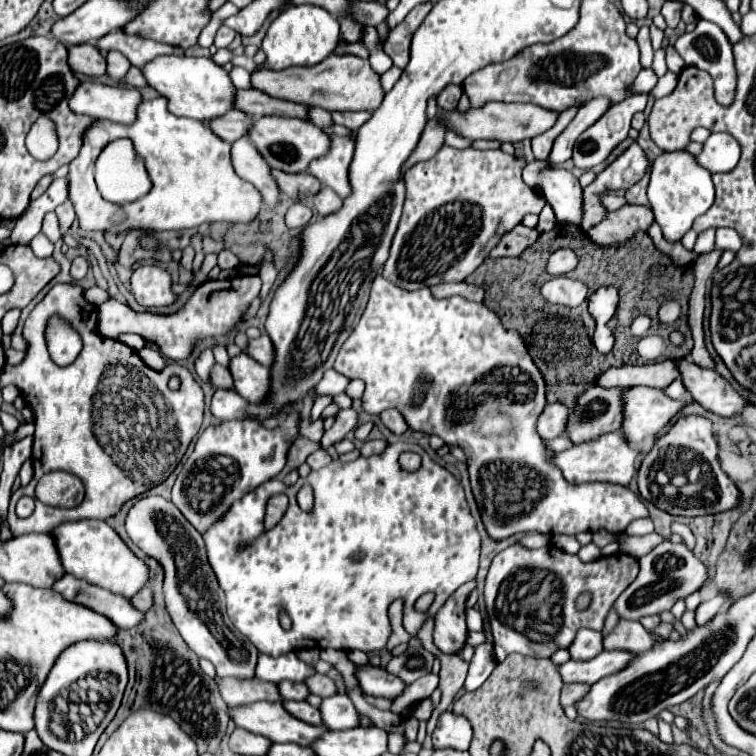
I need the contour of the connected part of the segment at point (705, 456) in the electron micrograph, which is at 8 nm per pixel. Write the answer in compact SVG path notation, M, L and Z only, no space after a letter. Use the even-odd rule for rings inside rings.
M696 415L680 417L656 439L654 447L642 455L642 463L638 467L638 491L658 509L684 517L728 511L738 505L740 497L732 479L720 469L712 423Z

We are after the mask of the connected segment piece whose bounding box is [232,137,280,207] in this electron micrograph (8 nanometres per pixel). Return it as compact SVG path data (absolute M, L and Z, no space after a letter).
M246 137L232 143L232 167L236 169L236 175L260 191L266 205L274 207L280 201L280 189L270 175L268 163Z

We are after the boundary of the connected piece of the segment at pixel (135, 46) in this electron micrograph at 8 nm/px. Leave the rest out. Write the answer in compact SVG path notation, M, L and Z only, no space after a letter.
M122 29L112 31L110 35L102 37L98 41L98 49L104 49L104 51L118 49L136 67L142 67L144 63L152 61L158 55L184 55L184 49L180 49L180 47L170 47L170 45L162 45L162 43L156 43L156 41L150 41L144 37L128 35Z

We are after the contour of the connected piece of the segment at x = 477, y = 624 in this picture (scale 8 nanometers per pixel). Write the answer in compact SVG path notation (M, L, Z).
M466 609L466 623L470 631L482 631L482 615L476 609Z

